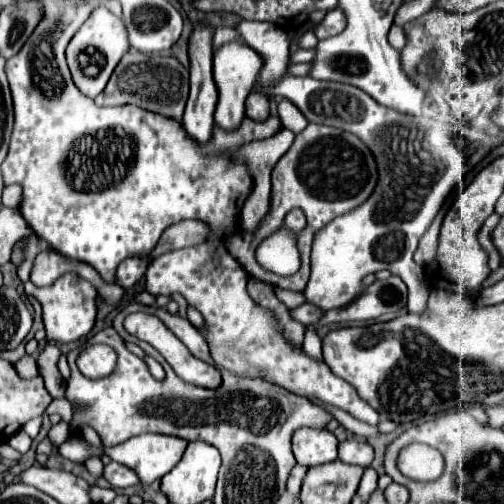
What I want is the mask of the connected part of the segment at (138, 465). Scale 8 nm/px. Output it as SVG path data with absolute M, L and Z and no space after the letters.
M83 425L81 427L81 435L93 445L97 447L99 451L103 451L107 457L111 457L111 461L117 461L129 469L133 469L139 477L139 483L145 487L145 485L151 485L153 481L161 479L163 475L167 475L179 461L181 461L181 455L187 447L187 441L183 439L177 439L177 437L167 437L167 435L153 435L153 433L147 433L147 435L139 435L135 439L129 439L117 447L105 447L99 439L99 435L89 427L89 425Z

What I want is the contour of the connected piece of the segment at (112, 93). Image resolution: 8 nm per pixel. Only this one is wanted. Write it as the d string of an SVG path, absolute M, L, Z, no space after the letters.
M129 51L117 65L117 71L113 71L113 79L109 79L109 87L105 87L105 91L99 97L99 105L129 105L131 103L181 123L185 103L189 97L189 71L173 57L163 59L157 65L153 57L139 51Z

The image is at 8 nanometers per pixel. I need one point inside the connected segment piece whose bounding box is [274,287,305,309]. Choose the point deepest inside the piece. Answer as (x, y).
(290, 299)

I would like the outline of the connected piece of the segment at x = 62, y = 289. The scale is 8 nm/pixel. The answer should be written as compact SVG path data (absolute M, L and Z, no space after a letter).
M67 273L61 279L57 279L51 287L35 287L31 281L27 281L25 291L33 291L33 297L37 297L39 303L43 305L43 323L48 341L61 341L61 343L79 341L93 329L97 315L97 305L95 305L97 291L85 279Z

